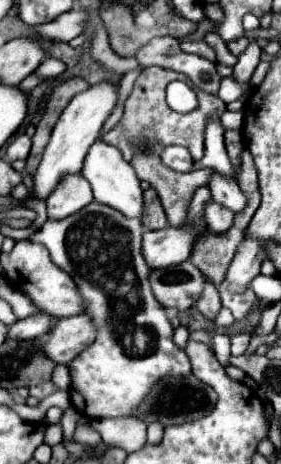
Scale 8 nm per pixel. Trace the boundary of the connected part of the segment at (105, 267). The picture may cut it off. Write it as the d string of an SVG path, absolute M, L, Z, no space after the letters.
M92 201L82 211L66 219L60 219L60 221L48 219L30 237L30 241L42 243L50 251L50 259L74 279L86 303L84 313L90 315L90 319L94 321L94 329L96 329L94 345L88 345L68 365L70 379L72 379L70 401L80 415L88 419L116 419L116 417L134 415L134 409L138 409L138 405L146 399L146 393L150 393L150 389L162 377L192 375L190 359L186 357L186 351L172 341L174 329L164 313L164 307L156 301L148 285L150 267L142 257L142 245L140 245L142 223L138 219L126 219L116 209Z

